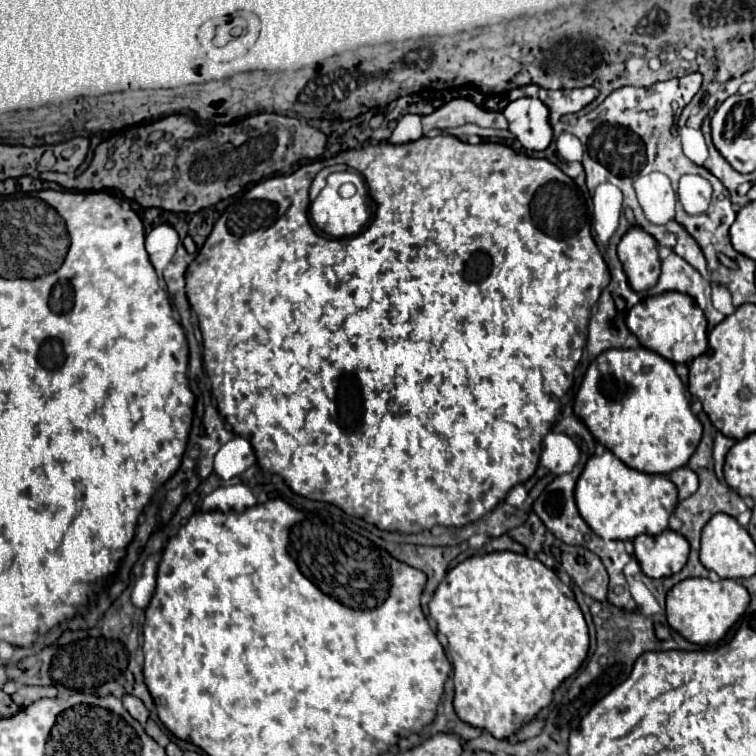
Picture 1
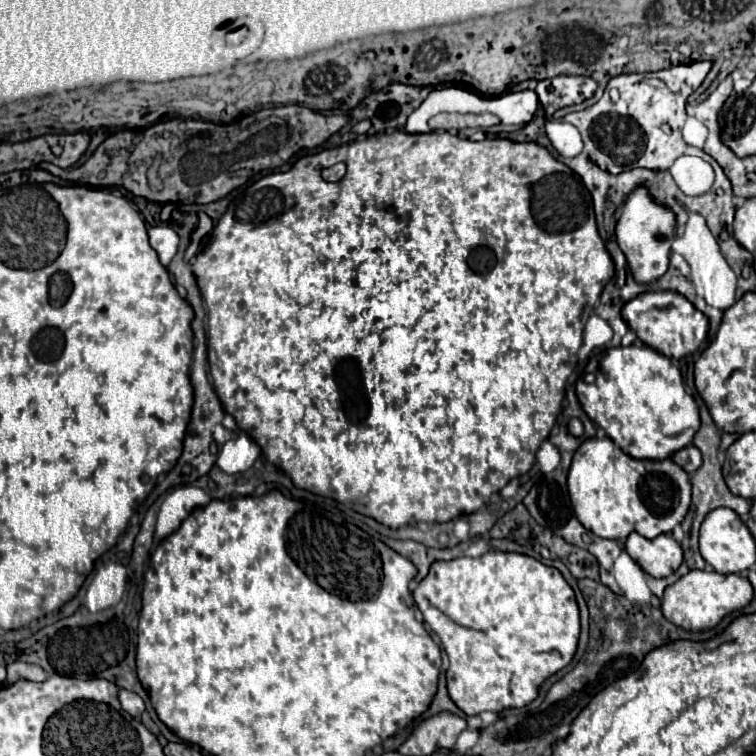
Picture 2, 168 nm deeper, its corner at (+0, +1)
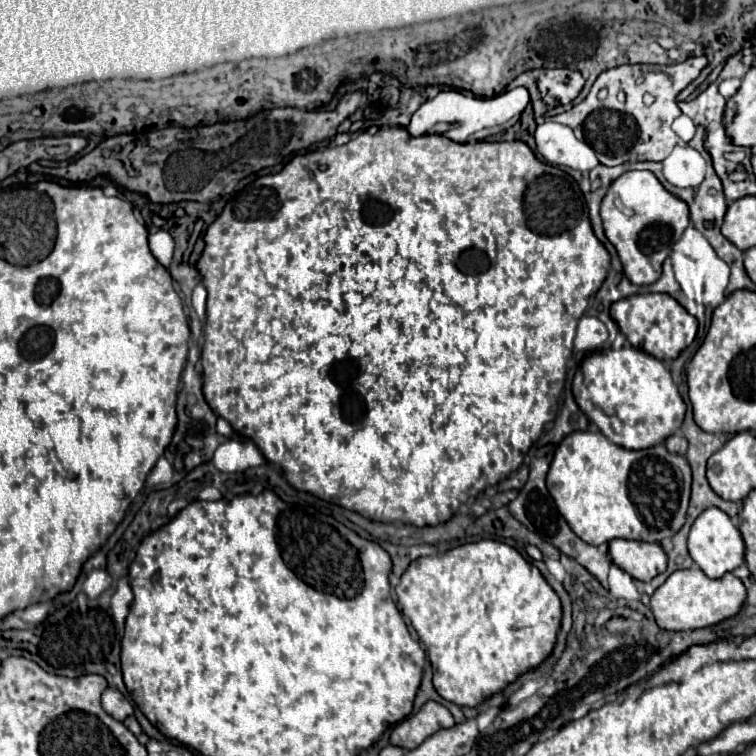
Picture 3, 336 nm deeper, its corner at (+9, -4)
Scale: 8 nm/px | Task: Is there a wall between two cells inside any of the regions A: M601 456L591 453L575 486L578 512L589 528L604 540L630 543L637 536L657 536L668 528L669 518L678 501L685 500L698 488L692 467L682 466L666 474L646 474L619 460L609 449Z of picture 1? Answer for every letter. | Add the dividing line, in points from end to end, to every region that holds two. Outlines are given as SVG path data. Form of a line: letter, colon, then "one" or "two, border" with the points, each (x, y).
A: two, border (668, 475), (670, 481), (677, 489), (678, 500)

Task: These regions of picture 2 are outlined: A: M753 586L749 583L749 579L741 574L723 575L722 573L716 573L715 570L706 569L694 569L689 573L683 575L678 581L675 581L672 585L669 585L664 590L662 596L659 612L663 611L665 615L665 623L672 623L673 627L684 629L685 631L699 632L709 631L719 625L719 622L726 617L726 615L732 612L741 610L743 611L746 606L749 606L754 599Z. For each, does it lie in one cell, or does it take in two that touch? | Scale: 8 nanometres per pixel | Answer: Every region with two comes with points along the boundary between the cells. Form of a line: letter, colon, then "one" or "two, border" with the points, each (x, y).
A: one

